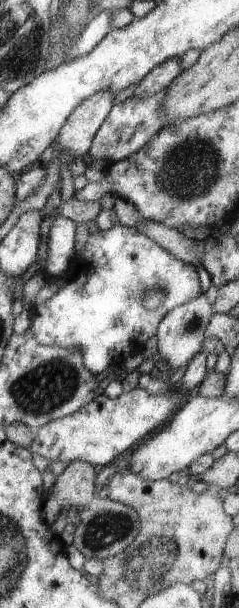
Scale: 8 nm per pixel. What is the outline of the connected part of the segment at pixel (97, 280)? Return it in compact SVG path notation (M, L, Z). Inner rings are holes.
M114 225L110 230L99 229L93 234L89 233L83 250L77 252L75 260L79 264L71 266L71 272L69 272L71 280L67 280L67 284L63 285L59 292L46 302L35 304L31 309L29 329L35 334L38 342L45 346L61 346L81 350L86 367L93 374L101 374L116 363L121 366L125 358L141 352L147 340L155 336L163 316L167 316L177 306L195 300L197 296L201 295L197 270L175 258L160 243L147 238L147 235L137 230L136 227ZM155 288L163 290L165 296L163 296L159 308L147 310L145 294Z

